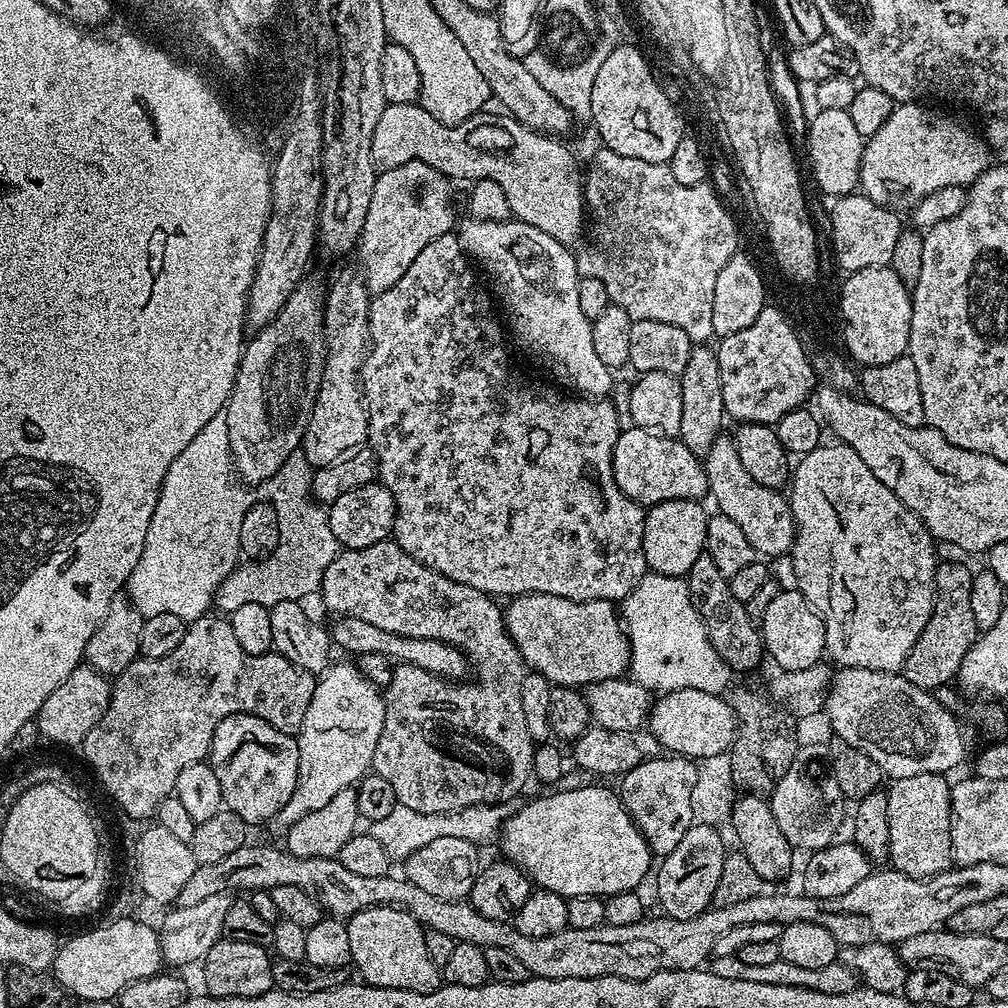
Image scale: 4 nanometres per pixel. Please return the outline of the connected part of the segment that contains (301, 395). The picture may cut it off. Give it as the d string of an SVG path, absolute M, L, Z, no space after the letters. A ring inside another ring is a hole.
M302 282L294 290L294 294L290 294L290 298L286 302L286 306L282 306L282 310L265 328L259 329L255 333L256 336L247 341L244 351L240 354L240 365L236 371L234 378L234 386L232 393L228 396L228 402L222 409L222 419L226 422L226 430L230 440L230 450L232 451L232 466L241 481L245 485L254 485L263 480L270 478L280 467L287 462L289 458L301 447L304 438L304 427L308 421L308 416L312 412L312 403L316 400L316 391L320 389L320 378L324 373L324 298L326 295L323 287L319 288L316 284L308 284Z

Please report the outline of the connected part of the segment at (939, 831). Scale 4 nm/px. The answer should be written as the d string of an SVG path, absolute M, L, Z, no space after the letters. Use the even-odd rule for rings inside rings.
M914 774L914 778L892 780L887 785L886 818L890 822L890 864L895 871L924 880L953 867L952 859L952 784L944 774Z

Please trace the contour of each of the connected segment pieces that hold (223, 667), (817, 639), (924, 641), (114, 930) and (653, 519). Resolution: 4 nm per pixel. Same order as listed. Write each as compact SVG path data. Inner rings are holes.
M205 614L191 621L184 629L182 642L178 642L178 646L174 646L174 650L170 650L170 654L166 654L166 658L150 658L149 660L137 658L130 662L130 666L126 666L126 670L122 670L117 674L110 684L112 693L106 706L106 714L102 714L100 721L92 727L90 734L86 734L84 739L82 745L82 751L84 751L82 754L83 763L86 764L91 761L96 766L97 772L103 777L104 784L107 784L110 792L119 801L119 811L128 815L132 820L144 820L147 816L148 819L155 817L156 807L162 802L162 798L175 793L178 774L182 774L182 770L186 770L186 766L199 764L207 757L210 750L210 742L214 736L214 726L218 726L218 722L222 718L226 718L230 714L242 714L245 712L270 722L270 726L274 726L278 730L293 734L299 733L302 726L302 718L306 718L306 706L310 706L310 698L316 689L317 677L311 672L294 666L294 662L282 658L274 650L266 654L248 656L246 650L242 650L242 646L238 646L238 641L234 639L234 630L228 625L227 619L220 614L212 615Z
M781 590L766 606L766 614L758 622L761 636L764 637L764 650L777 665L777 669L806 670L821 663L826 656L826 630L824 619L813 610L807 598L799 590Z
M937 563L936 605L932 608L930 622L926 622L926 630L918 634L918 642L914 642L902 669L902 675L914 682L914 686L935 690L943 684L952 684L957 679L962 658L966 658L970 646L978 639L974 614L970 610L970 586L974 572L968 568L967 563Z
M123 916L100 926L63 941L50 969L65 991L82 1002L111 1001L130 983L157 975L163 965L159 933L153 925Z
M671 500L651 505L644 518L642 550L651 571L667 576L687 577L690 566L706 552L709 513L699 500Z

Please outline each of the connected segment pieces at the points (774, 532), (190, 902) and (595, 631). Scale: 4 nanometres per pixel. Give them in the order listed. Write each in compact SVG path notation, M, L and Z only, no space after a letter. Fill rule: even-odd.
M721 434L710 446L702 458L704 473L708 479L711 499L716 499L719 515L734 518L738 527L746 533L752 549L761 557L780 556L791 553L792 543L796 537L796 523L792 518L792 505L780 497L775 488L762 486L754 482L746 471L746 466L738 459L738 446L731 435Z
M252 842L222 858L222 862L197 864L194 875L182 886L175 907L194 906L206 898L214 898L216 892L228 892L232 888L270 890L274 886L298 886L298 890L306 890L317 906L332 918L347 918L374 906L415 909L418 893L414 882L396 876L363 877L346 870L336 858L298 858L290 854L287 847L271 848L268 844Z
M528 592L525 596L511 597L507 604L503 609L504 625L520 652L525 669L542 674L552 685L579 689L594 682L621 679L629 671L628 634L624 631L621 613L613 601L571 600L558 598L554 594Z

